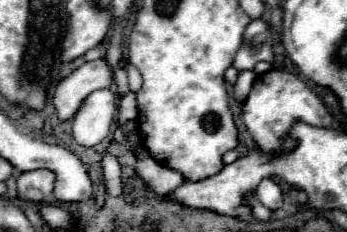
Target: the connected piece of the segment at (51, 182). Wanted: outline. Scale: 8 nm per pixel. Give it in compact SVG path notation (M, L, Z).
M49 169L27 171L27 173L21 173L17 179L19 197L25 201L51 203L51 201L55 201L53 187L55 187L55 173Z

